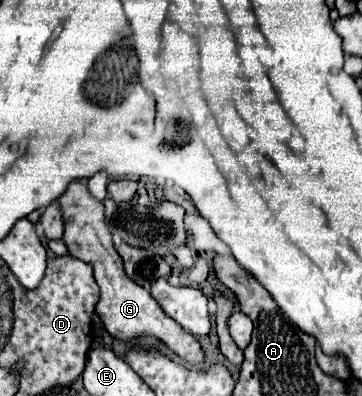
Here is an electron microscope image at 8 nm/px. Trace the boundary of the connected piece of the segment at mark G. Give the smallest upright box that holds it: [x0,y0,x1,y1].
[57,182,203,364]

